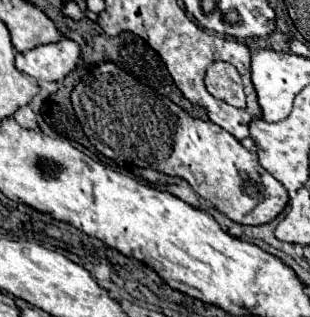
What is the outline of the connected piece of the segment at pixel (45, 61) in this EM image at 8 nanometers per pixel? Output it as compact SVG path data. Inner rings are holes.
M64 37L58 43L48 43L26 53L18 53L16 69L42 81L64 81L64 77L74 71L78 59L78 43Z

